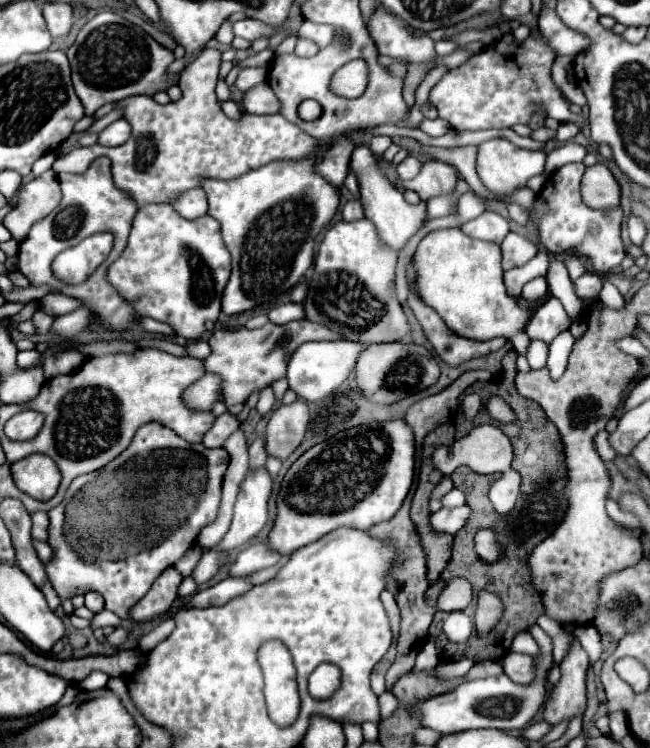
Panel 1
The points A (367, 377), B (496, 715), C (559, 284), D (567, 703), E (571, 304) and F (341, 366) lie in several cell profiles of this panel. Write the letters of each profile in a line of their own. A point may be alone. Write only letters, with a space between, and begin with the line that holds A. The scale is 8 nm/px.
A
B
C E
D
F

